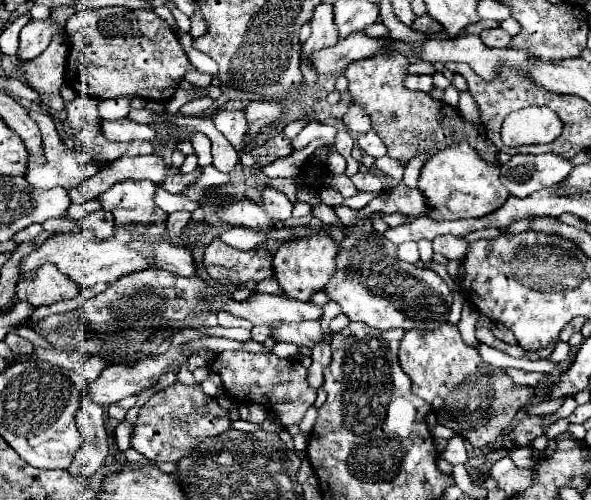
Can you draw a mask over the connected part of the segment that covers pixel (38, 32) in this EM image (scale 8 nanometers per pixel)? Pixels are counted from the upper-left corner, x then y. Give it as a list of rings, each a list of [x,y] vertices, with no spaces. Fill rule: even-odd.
[[[52,18],[48,20],[34,20],[26,24],[20,32],[20,46],[18,46],[18,60],[20,62],[30,62],[30,58],[36,58],[48,48],[48,42],[56,30],[56,24]]]

